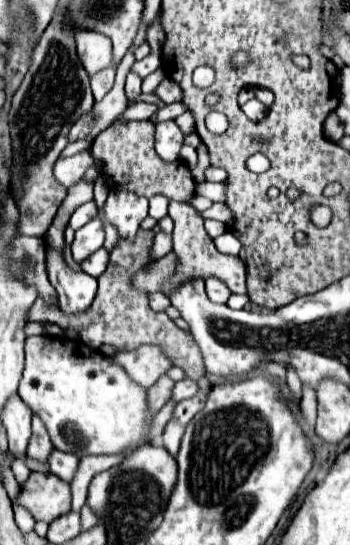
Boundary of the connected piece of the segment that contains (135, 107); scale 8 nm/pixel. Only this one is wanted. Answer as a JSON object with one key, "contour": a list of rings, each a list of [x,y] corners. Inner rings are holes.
{"contour":[[[137,102],[128,105],[124,113],[115,119],[116,123],[119,120],[131,121],[131,120],[149,120],[151,115],[157,112],[157,105],[147,102]]]}

